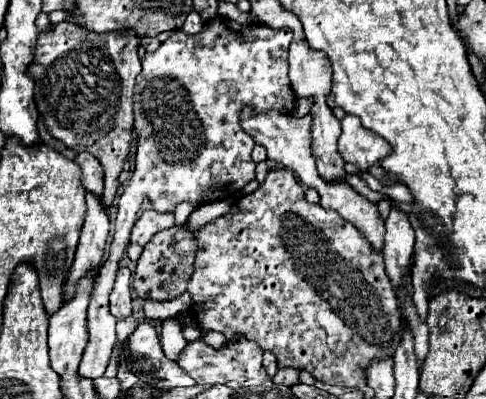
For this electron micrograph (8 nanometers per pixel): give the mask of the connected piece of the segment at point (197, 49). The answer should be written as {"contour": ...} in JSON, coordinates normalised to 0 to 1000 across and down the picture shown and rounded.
{"contour":[[[442,40],[438,50],[422,55],[418,75],[409,85],[381,85],[377,75],[360,75],[319,130],[311,135],[298,135],[294,145],[294,175],[290,185],[282,190],[282,211],[278,211],[278,241],[274,241],[274,291],[278,291],[278,336],[282,336],[282,391],[278,391],[278,431],[270,441],[270,451],[261,456],[249,496],[245,496],[245,516],[241,516],[241,551],[237,551],[237,586],[233,586],[233,612],[228,612],[228,637],[224,637],[224,652],[208,667],[208,682],[200,692],[200,712],[191,717],[191,752],[183,757],[183,782],[179,782],[179,807],[183,807],[183,862],[179,862],[171,897],[167,897],[167,912],[163,912],[163,942],[167,947],[183,947],[183,952],[200,952],[216,937],[216,922],[224,912],[224,897],[228,897],[228,882],[237,872],[237,807],[241,797],[228,792],[224,782],[224,732],[233,727],[233,702],[237,702],[237,682],[245,672],[245,652],[249,642],[257,637],[261,617],[265,617],[265,581],[274,571],[274,551],[282,546],[286,536],[286,521],[290,521],[290,506],[298,496],[307,496],[307,506],[315,511],[319,526],[327,531],[356,531],[364,511],[372,506],[393,506],[401,516],[409,511],[422,511],[422,506],[438,506],[438,501],[471,501],[475,496],[475,481],[488,486],[500,476],[500,466],[516,451],[525,451],[525,406],[516,401],[516,376],[521,376],[521,346],[496,321],[496,271],[500,266],[516,266],[521,281],[549,281],[549,276],[570,276],[578,286],[599,286],[603,271],[607,271],[607,241],[603,241],[603,226],[599,226],[599,211],[595,211],[595,190],[591,190],[591,125],[595,125],[595,110],[599,110],[599,75],[591,70],[578,70],[578,75],[566,75],[541,55],[521,55],[521,60],[500,60],[500,65],[488,65],[488,55],[463,45],[463,40]]]}

